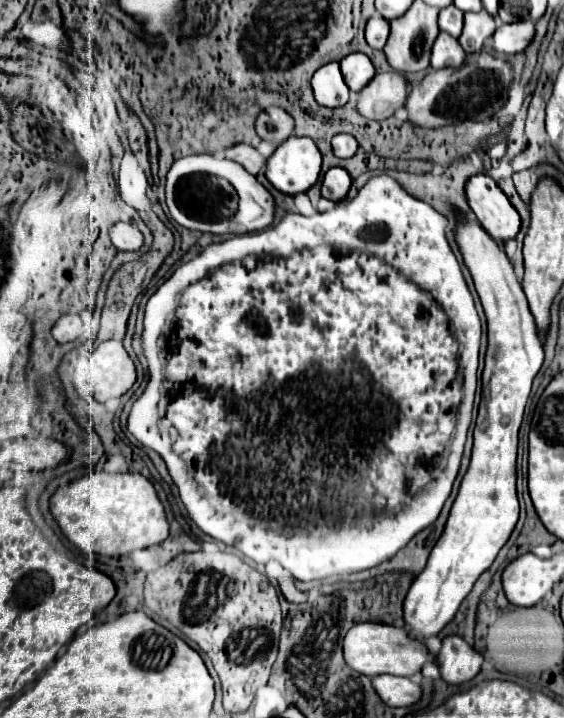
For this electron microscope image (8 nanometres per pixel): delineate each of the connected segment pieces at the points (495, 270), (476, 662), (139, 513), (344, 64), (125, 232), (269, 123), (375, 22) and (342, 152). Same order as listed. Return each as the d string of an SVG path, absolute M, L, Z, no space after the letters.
M463 218L457 224L455 238L487 316L489 348L483 368L483 392L473 434L475 444L469 470L461 480L459 494L449 512L445 530L433 546L429 562L413 580L403 602L405 630L421 644L437 636L453 620L475 580L493 564L495 556L509 540L517 524L517 434L525 404L531 394L533 378L543 366L543 348L537 338L535 320L503 248L495 244L495 240L485 234L485 230L473 218Z
M449 634L443 638L435 664L439 666L441 678L445 682L461 684L475 678L475 674L481 670L483 656L459 634Z
M87 472L79 480L59 486L51 496L49 508L63 536L87 554L123 556L139 548L155 546L169 536L165 510L153 484L133 472Z
M349 54L339 64L347 86L353 92L359 92L375 76L375 66L365 54Z
M117 222L109 228L111 242L117 250L137 250L143 244L143 234L137 230L137 226L129 222Z
M269 106L267 110L257 114L255 132L263 140L273 140L281 144L293 134L293 118L283 108Z
M381 14L371 16L367 22L367 28L365 28L365 38L371 48L381 50L389 38L389 22Z
M337 134L333 138L333 154L337 158L351 158L357 152L357 140L349 134Z

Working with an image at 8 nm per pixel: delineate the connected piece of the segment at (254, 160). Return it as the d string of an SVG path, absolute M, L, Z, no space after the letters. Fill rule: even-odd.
M235 144L231 148L225 148L223 156L229 158L229 160L235 160L237 164L241 164L253 176L261 170L261 166L265 162L263 156L253 146L249 146L249 144Z

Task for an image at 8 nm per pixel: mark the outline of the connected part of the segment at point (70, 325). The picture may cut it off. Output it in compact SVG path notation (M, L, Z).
M63 314L55 322L55 326L51 328L51 334L61 344L79 338L79 334L81 334L81 318L77 314Z

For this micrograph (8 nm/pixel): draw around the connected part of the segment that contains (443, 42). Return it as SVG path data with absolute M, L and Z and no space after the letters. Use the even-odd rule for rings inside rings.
M439 32L435 44L433 44L433 54L431 54L431 66L435 70L441 68L459 68L465 62L465 52L459 46L455 38L451 38L447 32Z

